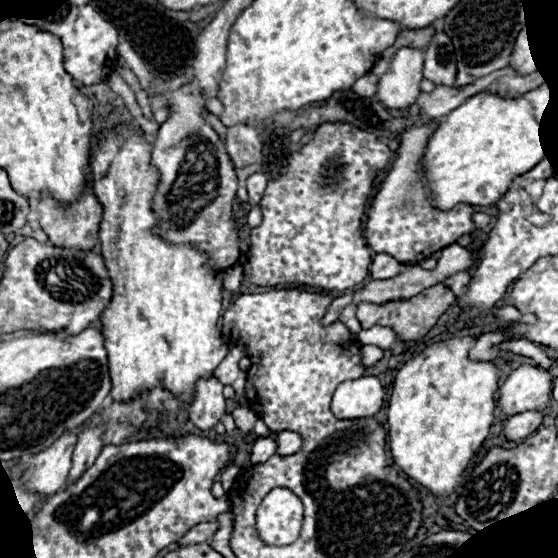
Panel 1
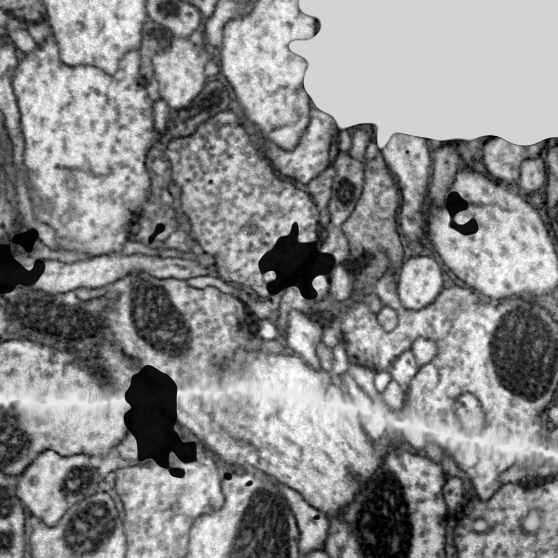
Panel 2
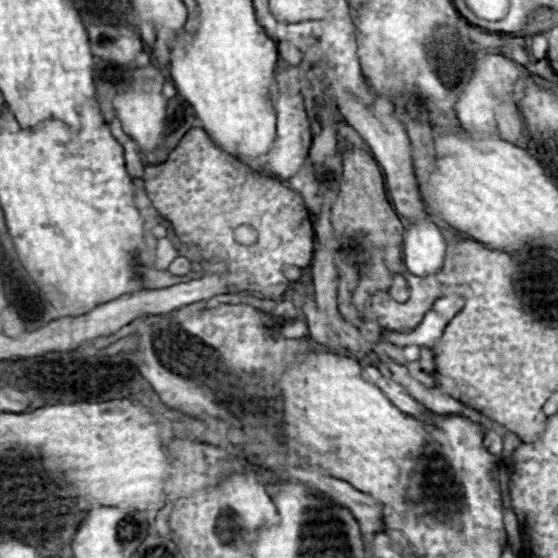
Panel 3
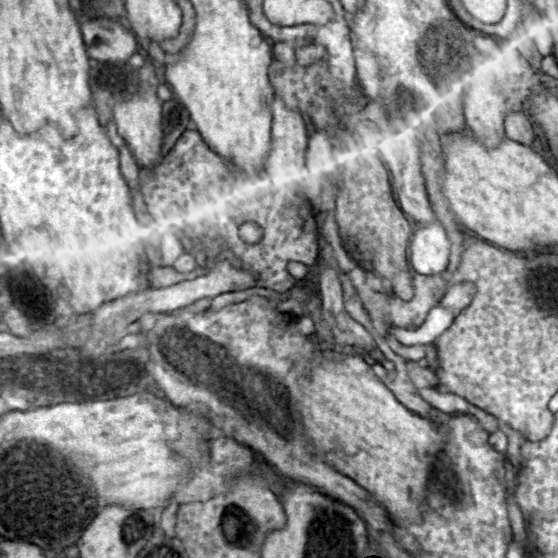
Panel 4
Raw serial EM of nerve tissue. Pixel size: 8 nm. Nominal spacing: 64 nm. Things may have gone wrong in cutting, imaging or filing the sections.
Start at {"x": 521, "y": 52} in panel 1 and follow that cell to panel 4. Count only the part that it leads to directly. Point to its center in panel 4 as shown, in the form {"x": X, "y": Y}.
{"x": 151, "y": 13}

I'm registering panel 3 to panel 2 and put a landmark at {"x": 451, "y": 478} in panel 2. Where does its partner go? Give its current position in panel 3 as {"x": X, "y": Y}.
{"x": 489, "y": 429}

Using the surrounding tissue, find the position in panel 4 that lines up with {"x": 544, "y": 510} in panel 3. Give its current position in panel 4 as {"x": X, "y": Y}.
{"x": 549, "y": 508}

